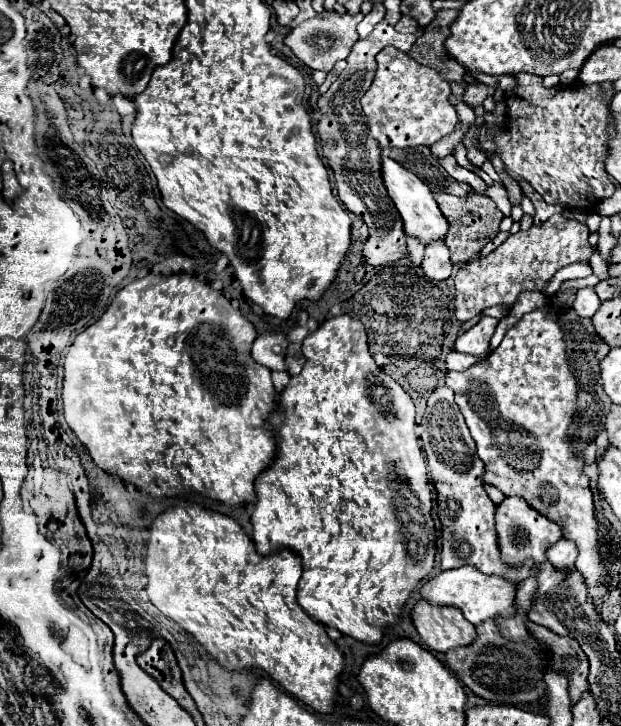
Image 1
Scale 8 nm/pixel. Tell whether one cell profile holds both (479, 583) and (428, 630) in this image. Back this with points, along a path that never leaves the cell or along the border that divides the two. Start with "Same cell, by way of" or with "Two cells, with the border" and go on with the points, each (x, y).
Two cells, with the border (423, 599), (428, 600), (428, 603), (439, 606), (456, 606), (463, 612), (463, 616), (476, 627)

